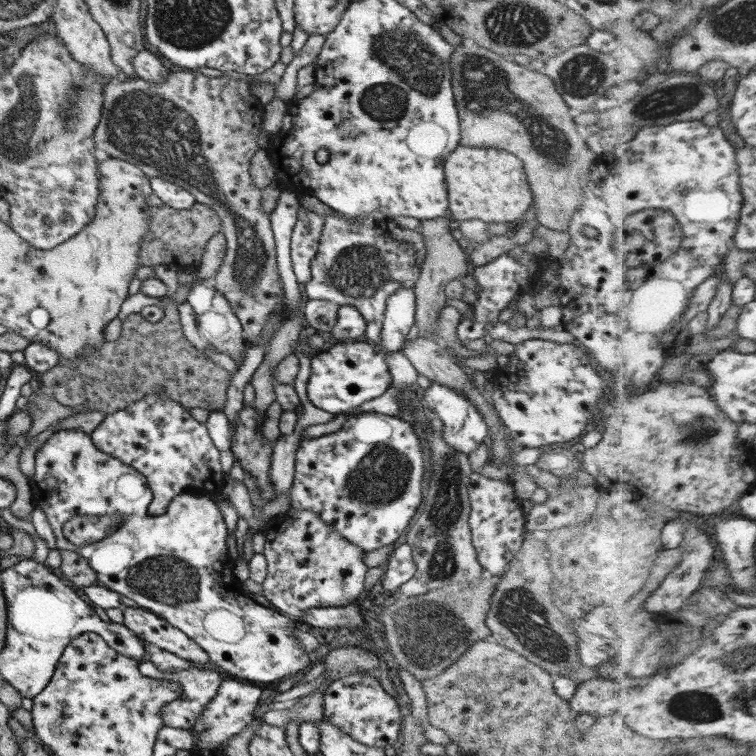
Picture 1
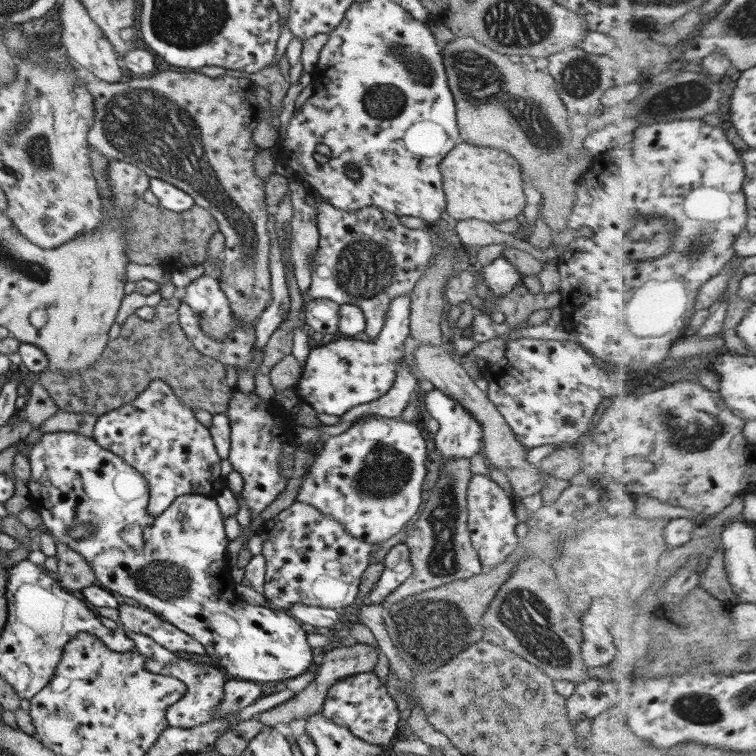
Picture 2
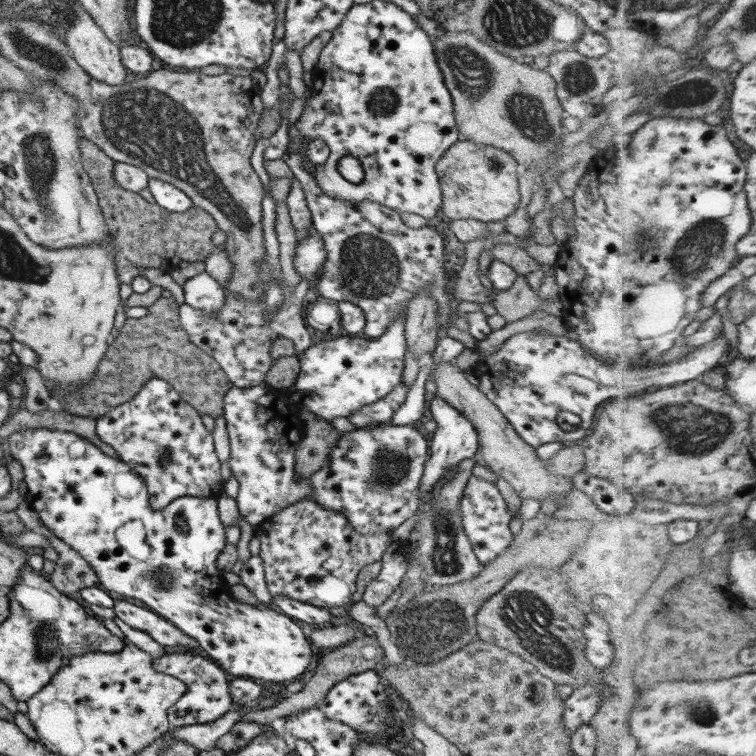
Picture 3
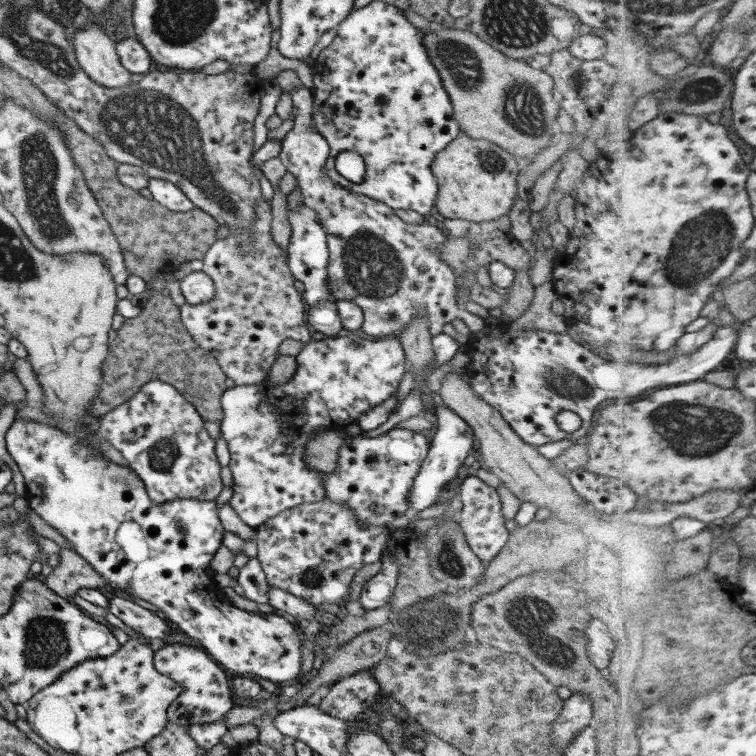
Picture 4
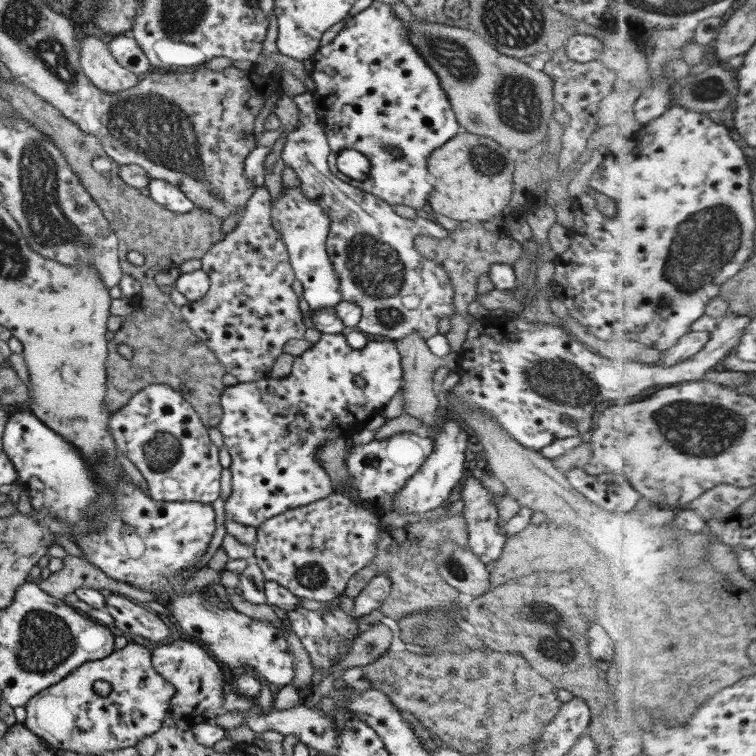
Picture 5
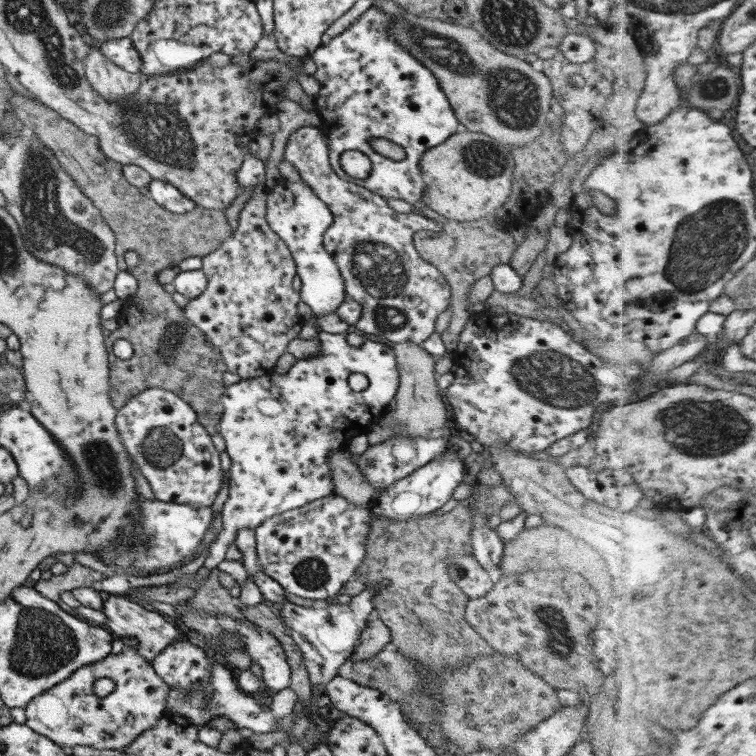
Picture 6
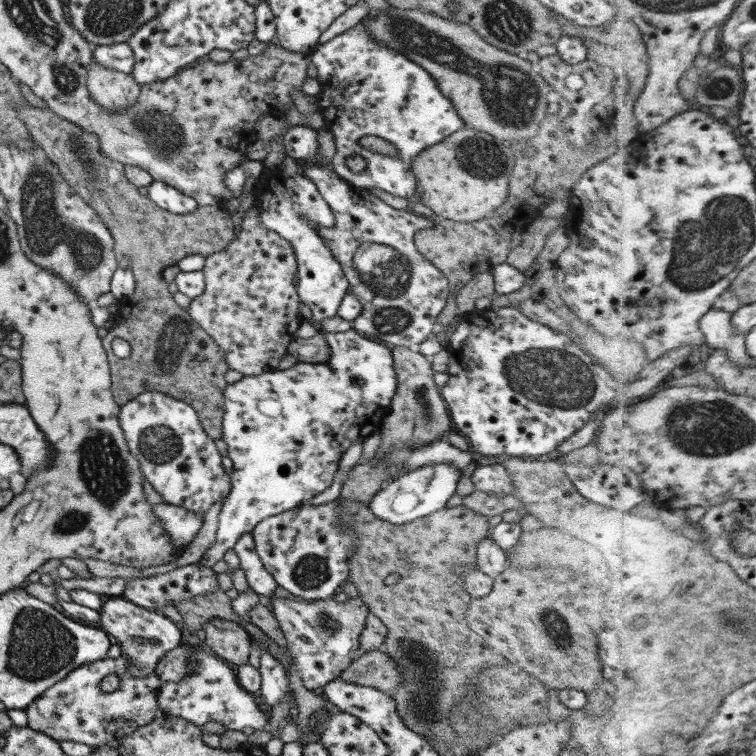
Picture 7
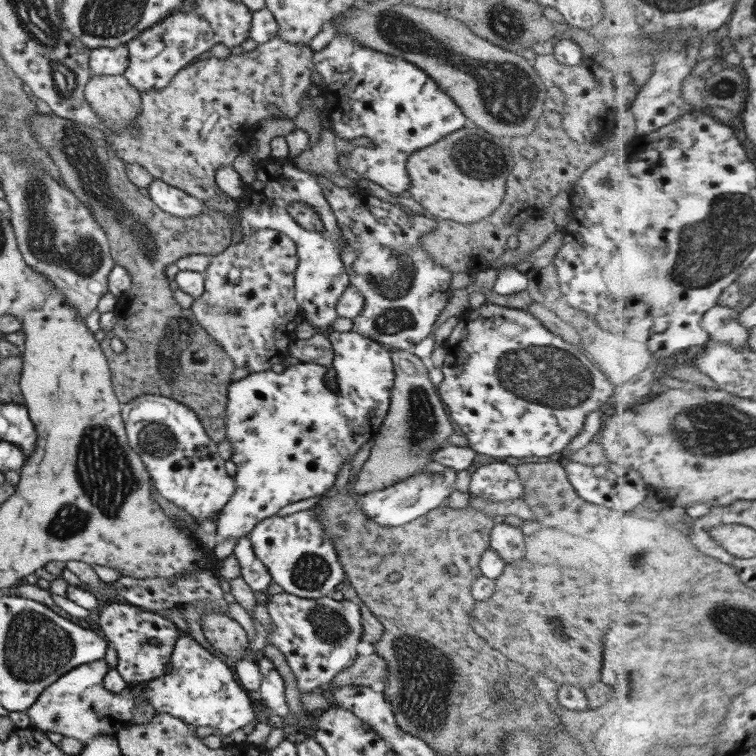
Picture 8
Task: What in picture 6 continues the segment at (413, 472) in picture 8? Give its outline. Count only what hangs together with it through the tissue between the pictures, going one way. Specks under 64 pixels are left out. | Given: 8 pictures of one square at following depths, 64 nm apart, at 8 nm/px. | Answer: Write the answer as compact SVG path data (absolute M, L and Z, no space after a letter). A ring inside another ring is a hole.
M394 343L396 362L399 372L399 389L394 397L393 410L387 413L380 422L380 426L388 428L394 424L404 424L397 435L390 437L430 437L447 432L451 421L446 416L446 406L436 388L438 375L434 366L440 356L434 356L424 350L422 345L411 343ZM334 450L330 453L329 466L332 471L335 494L359 507L369 507L379 496L376 489L364 477L364 472L352 466L349 452Z

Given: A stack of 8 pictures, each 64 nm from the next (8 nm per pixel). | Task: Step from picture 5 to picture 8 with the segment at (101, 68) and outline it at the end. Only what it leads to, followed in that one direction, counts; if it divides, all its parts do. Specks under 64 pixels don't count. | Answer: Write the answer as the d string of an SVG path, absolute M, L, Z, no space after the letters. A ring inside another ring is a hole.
M91 75L84 89L86 102L96 116L117 133L129 131L138 118L141 93L124 75Z

